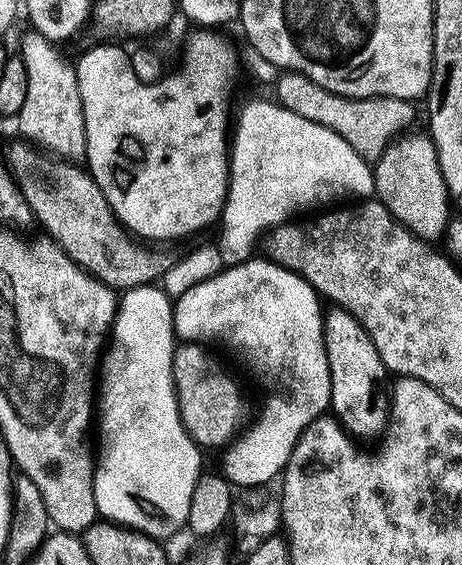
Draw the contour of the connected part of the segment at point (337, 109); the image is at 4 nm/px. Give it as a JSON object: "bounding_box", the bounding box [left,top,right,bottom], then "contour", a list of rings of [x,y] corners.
{"bounding_box":[276,73,417,162],"contour":[[[283,73],[276,85],[276,92],[277,101],[282,107],[339,134],[369,162],[381,159],[390,144],[403,135],[416,118],[417,107],[411,101],[394,98],[352,100],[332,94],[298,73]]]}

